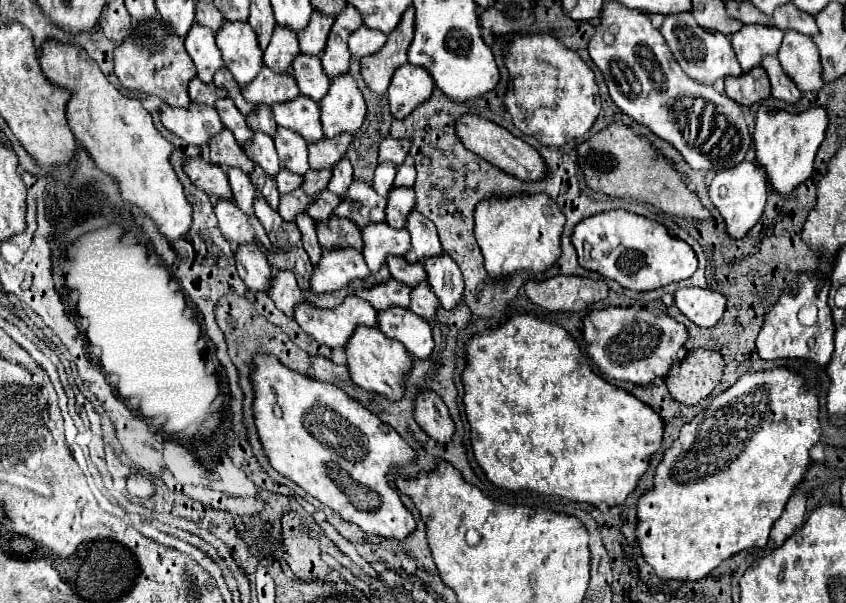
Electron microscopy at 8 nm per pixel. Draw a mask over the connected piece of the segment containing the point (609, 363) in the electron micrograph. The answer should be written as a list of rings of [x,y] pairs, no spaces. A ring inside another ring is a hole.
[[[603,307],[591,309],[585,315],[583,339],[589,357],[593,363],[597,363],[603,375],[619,381],[647,385],[653,379],[663,379],[667,375],[675,353],[687,341],[687,329],[661,309]]]

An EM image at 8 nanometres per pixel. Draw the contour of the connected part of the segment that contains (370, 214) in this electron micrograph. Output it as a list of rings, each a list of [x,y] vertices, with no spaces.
[[[353,179],[345,197],[335,207],[335,215],[353,219],[357,227],[365,227],[365,223],[383,223],[385,221],[385,197],[375,193],[371,185],[365,181]]]

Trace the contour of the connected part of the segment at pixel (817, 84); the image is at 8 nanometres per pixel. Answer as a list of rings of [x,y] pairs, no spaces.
[[[785,31],[783,47],[777,57],[785,73],[801,91],[819,91],[823,87],[823,67],[811,37],[799,35],[797,31]]]

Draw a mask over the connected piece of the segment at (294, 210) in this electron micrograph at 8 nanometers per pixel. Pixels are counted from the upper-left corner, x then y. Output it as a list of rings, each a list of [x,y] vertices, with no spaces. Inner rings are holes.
[[[299,187],[299,189],[295,189],[295,191],[287,193],[287,195],[281,195],[281,201],[279,201],[279,209],[277,211],[279,211],[279,215],[283,219],[293,221],[297,213],[303,213],[305,211],[307,203],[311,203],[311,197],[305,191],[301,191],[301,187]]]

